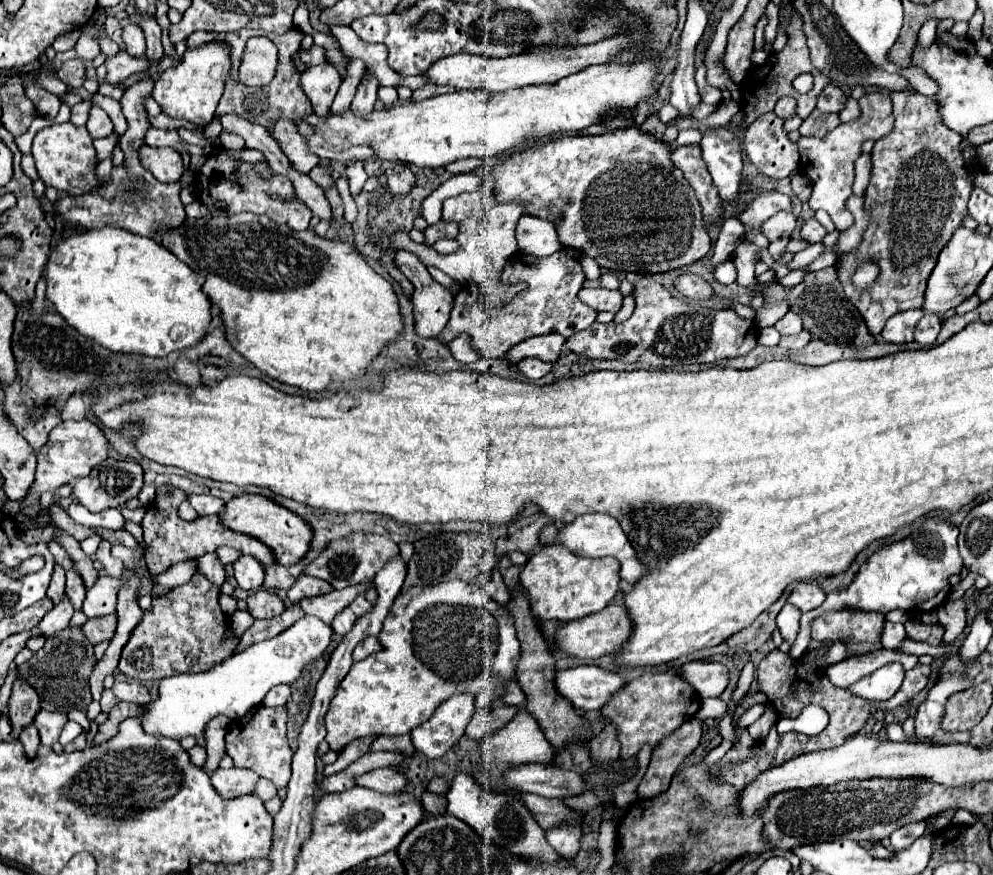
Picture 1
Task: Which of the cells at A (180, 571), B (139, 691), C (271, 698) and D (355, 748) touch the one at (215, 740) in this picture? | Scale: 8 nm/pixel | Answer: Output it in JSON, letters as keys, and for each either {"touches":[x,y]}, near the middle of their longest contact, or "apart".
{"A":"apart","B":"apart","C":"apart","D":"apart"}

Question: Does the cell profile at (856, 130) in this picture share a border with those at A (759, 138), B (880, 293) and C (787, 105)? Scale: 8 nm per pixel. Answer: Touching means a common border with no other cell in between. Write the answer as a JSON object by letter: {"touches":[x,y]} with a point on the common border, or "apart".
{"A":{"touches":[799,155]},"B":{"touches":[893,117]},"C":"apart"}

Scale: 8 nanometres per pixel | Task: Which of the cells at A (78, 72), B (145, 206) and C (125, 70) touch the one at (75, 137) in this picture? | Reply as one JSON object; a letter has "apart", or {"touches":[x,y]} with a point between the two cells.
{"A":"apart","B":{"touches":[83,193]},"C":"apart"}

